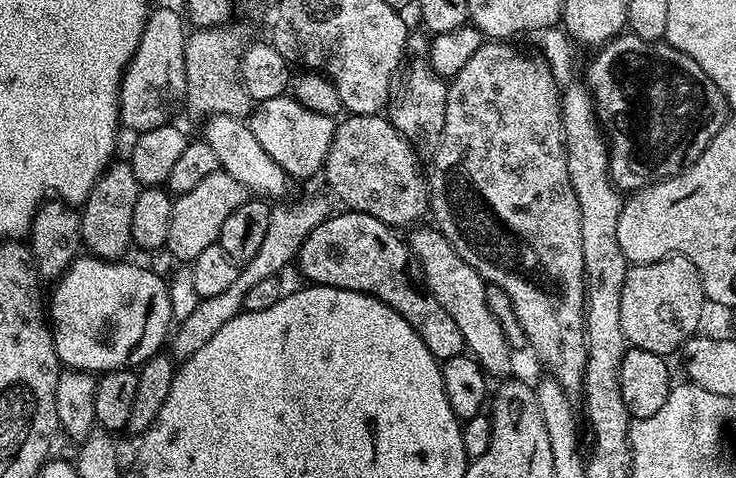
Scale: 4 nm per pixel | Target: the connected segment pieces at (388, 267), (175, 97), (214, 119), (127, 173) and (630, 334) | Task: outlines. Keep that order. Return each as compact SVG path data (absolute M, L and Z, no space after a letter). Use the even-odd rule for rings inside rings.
M340 210L337 214L329 215L327 220L322 221L317 228L310 230L310 234L302 242L298 265L300 272L305 276L307 283L312 286L323 286L326 288L341 288L342 290L354 290L355 292L367 292L368 295L386 302L388 308L398 310L410 326L426 342L426 350L434 354L434 358L441 362L461 355L465 351L462 330L458 330L458 325L454 323L454 318L446 314L446 309L440 305L438 298L434 298L431 292L419 279L411 276L414 257L409 241L404 240L399 231L392 225L374 218L370 214L362 214L351 210Z
M160 8L149 15L144 24L144 33L138 42L138 50L132 61L126 66L124 77L120 83L120 122L126 129L133 128L139 134L162 127L173 119L171 117L185 103L186 70L184 69L184 41L186 39L186 20L179 11L172 8Z
M209 116L203 121L202 138L214 150L222 171L230 178L238 178L249 193L260 198L284 198L288 192L290 177L282 166L263 149L262 143L252 133L251 127L238 116Z
M113 162L104 169L92 192L82 205L80 215L81 241L91 255L100 257L105 262L116 262L127 248L133 247L130 234L130 214L134 214L134 202L142 185L128 162Z
M675 254L658 262L649 264L633 264L626 274L626 282L622 286L622 334L631 347L650 350L650 354L658 354L665 358L671 352L679 353L684 344L701 331L700 319L704 316L706 297L694 262L685 256Z

